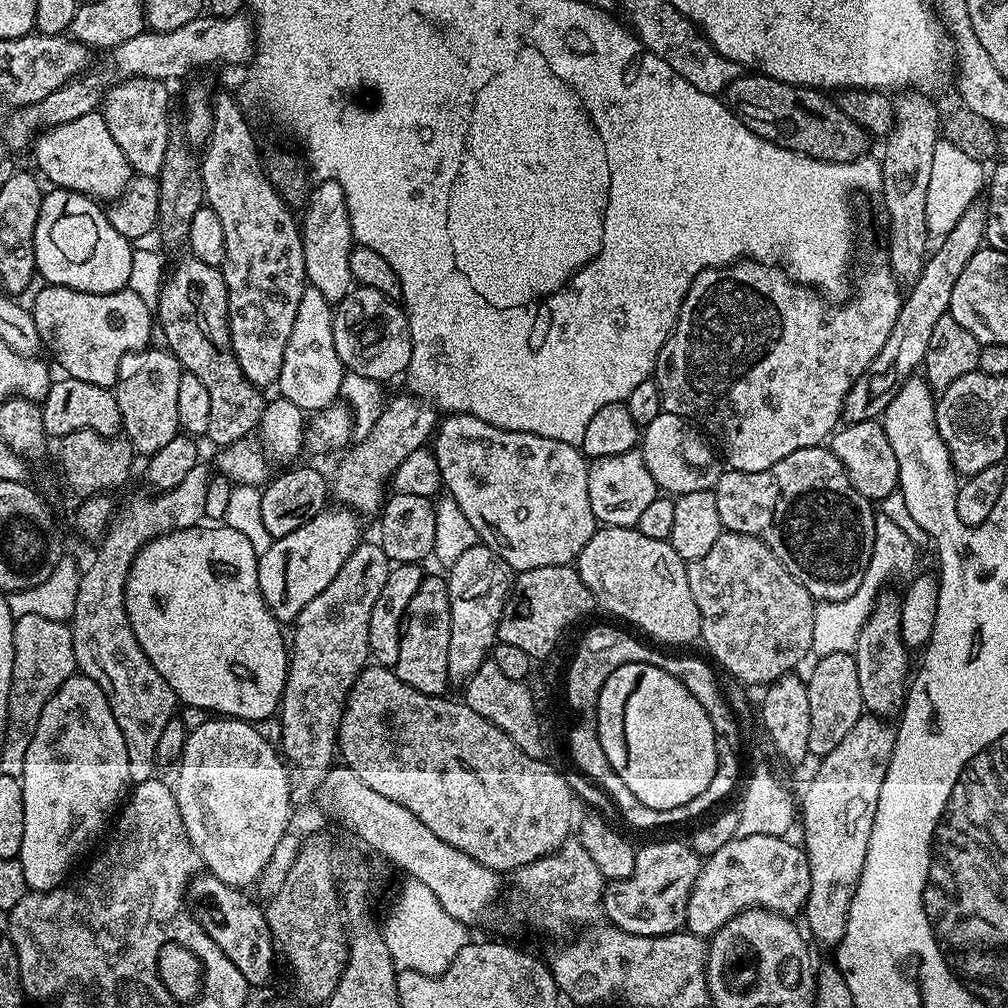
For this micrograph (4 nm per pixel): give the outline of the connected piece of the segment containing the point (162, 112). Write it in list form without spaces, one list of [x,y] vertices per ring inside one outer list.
[[[134,76],[113,83],[104,93],[102,115],[114,142],[130,162],[133,173],[138,176],[159,177],[162,158],[170,135],[168,128],[168,88],[163,80],[151,80]]]

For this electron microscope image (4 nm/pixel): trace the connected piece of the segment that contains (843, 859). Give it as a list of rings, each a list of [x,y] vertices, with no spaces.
[[[865,714],[854,722],[854,730],[830,750],[817,764],[816,773],[804,792],[804,808],[802,804],[802,820],[804,816],[804,840],[802,847],[810,866],[810,894],[804,905],[804,916],[808,918],[807,931],[812,931],[811,939],[820,944],[835,946],[844,937],[850,902],[856,893],[856,887],[862,874],[862,866],[866,862],[866,850],[870,846],[870,830],[874,826],[874,814],[878,810],[878,794],[882,794],[882,782],[886,778],[886,770],[890,766],[890,758],[894,754],[896,728],[887,719]]]

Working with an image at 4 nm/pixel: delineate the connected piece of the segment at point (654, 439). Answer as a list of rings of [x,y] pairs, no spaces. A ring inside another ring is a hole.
[[[661,410],[654,422],[643,425],[638,450],[644,456],[646,470],[650,470],[657,489],[673,497],[715,489],[722,471],[717,449],[689,421],[673,412]]]

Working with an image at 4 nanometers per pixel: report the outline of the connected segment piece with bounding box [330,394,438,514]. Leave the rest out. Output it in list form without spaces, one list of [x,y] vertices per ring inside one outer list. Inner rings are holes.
[[[403,395],[396,396],[393,400],[391,397],[385,403],[382,414],[370,430],[370,434],[359,437],[356,445],[353,443],[343,453],[345,456],[341,458],[336,473],[330,476],[331,495],[335,499],[337,496],[340,499],[337,501],[343,507],[357,514],[379,513],[386,499],[386,489],[389,487],[394,470],[402,466],[402,458],[406,458],[406,454],[414,454],[414,450],[425,447],[437,427],[438,412],[433,405],[421,397]]]

